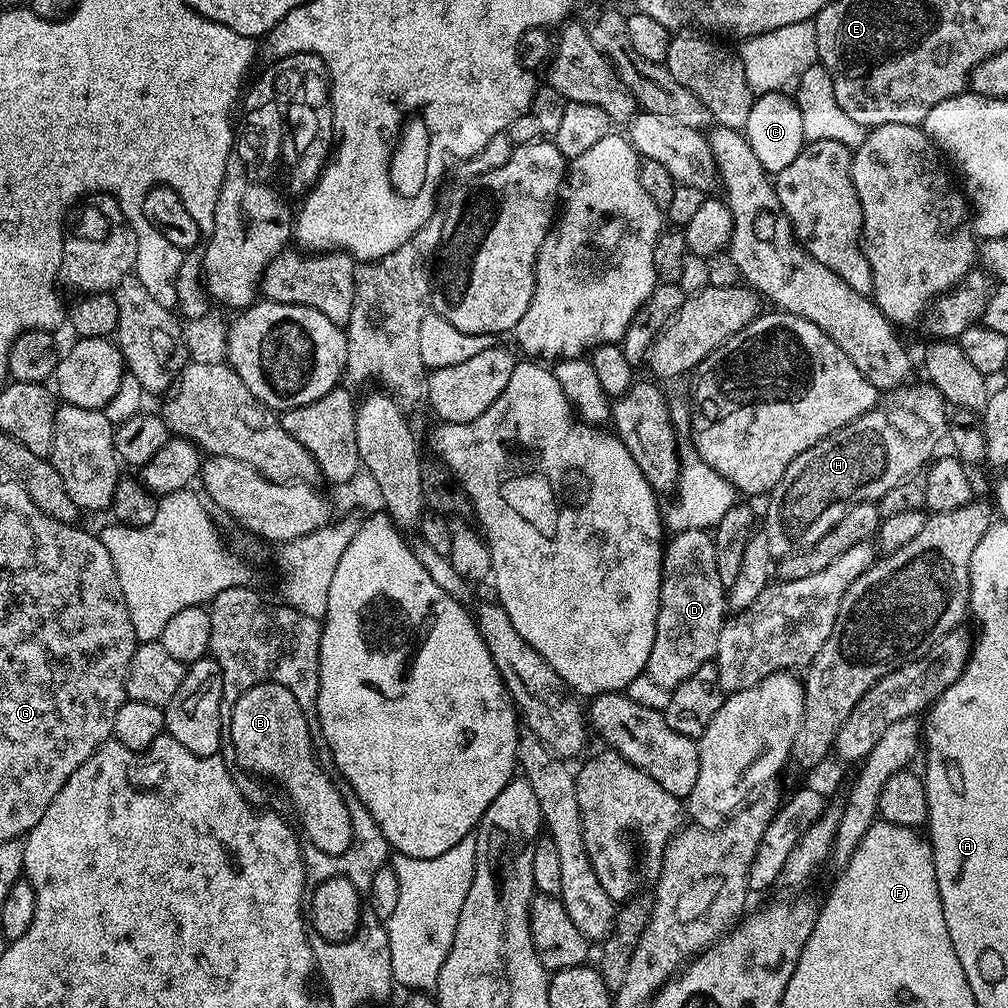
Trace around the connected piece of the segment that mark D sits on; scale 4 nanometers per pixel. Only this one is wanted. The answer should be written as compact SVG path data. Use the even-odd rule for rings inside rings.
M685 528L684 531L675 533L667 541L660 573L660 609L646 674L660 688L671 690L686 682L686 678L690 678L690 674L694 674L698 666L709 663L718 650L718 638L726 619L726 585L722 578L718 578L715 539L702 528Z

